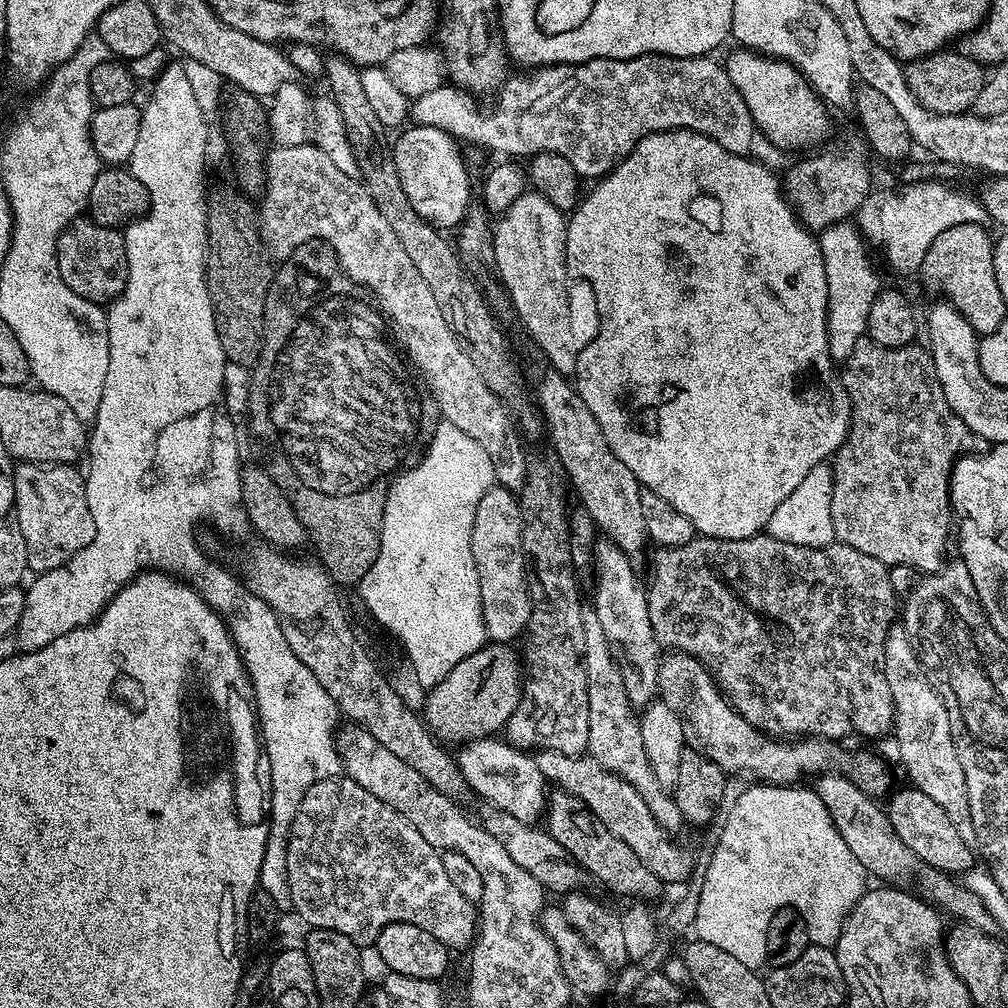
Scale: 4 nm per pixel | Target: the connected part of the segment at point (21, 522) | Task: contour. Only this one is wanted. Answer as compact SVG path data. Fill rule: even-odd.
M67 464L15 465L14 478L14 524L26 542L28 567L39 574L62 566L74 554L78 554L96 533L94 518L90 518L90 506L86 506L84 476Z

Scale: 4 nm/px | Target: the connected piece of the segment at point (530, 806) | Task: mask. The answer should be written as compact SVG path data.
M487 738L467 741L461 747L460 753L455 753L454 759L456 765L462 770L462 774L466 778L469 788L477 797L481 796L485 801L485 805L502 810L506 814L510 814L514 818L518 818L522 822L532 824L536 819L541 819L542 813L546 808L546 792L544 796L544 788L546 789L546 781L542 770L538 770L535 759L527 751L513 748L511 744L500 738Z

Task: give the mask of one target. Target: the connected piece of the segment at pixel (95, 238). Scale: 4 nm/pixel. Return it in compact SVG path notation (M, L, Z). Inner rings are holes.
M77 218L56 238L56 257L62 282L82 298L101 306L111 305L124 293L128 263L123 231L98 225L89 218Z

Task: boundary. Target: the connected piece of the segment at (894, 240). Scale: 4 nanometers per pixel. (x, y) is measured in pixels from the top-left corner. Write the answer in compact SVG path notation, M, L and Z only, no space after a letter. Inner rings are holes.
M920 180L917 184L904 184L901 188L884 188L873 190L862 202L860 211L854 217L855 223L859 226L864 238L869 245L878 247L884 251L886 259L892 263L896 272L917 272L921 271L924 263L924 255L930 250L934 238L942 234L942 230L950 230L950 226L962 226L963 224L989 223L988 212L984 208L983 199L967 196L948 184L939 184L936 180Z

